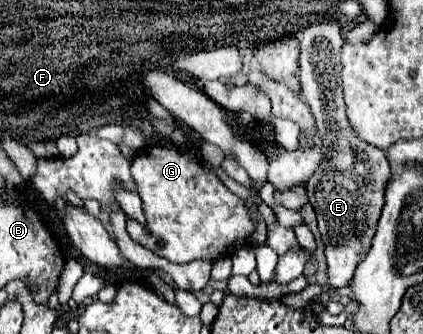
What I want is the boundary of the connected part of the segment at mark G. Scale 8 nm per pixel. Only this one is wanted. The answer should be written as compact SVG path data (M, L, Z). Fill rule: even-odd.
M152 148L142 152L132 162L132 178L138 186L138 194L142 196L142 208L146 214L146 224L140 226L136 220L126 220L126 230L134 242L152 250L154 254L174 262L174 264L188 264L192 260L206 260L214 262L226 256L232 256L242 244L250 242L250 234L254 232L254 224L248 216L244 202L232 194L212 172L204 172L204 168L188 158L188 150L182 148ZM158 242L164 242L160 246Z

